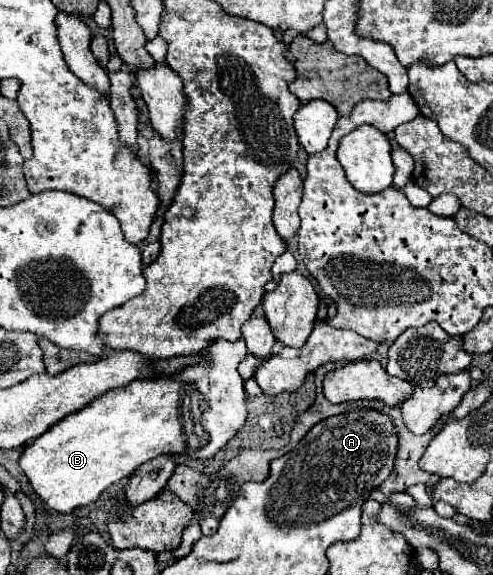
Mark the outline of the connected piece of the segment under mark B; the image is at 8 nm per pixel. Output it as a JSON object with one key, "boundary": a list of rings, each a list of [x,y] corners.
{"boundary":[[[239,339],[235,343],[215,341],[209,347],[207,359],[199,365],[185,367],[173,377],[161,379],[137,379],[123,389],[109,391],[107,395],[95,399],[81,411],[67,415],[55,423],[47,433],[37,437],[21,455],[19,467],[27,475],[35,493],[55,511],[73,513],[79,507],[85,507],[99,499],[99,495],[119,479],[129,477],[141,463],[153,459],[163,451],[177,455],[191,455],[195,459],[213,457],[245,423],[247,417],[247,395],[243,379],[237,371],[237,365],[245,359],[247,347]]]}

